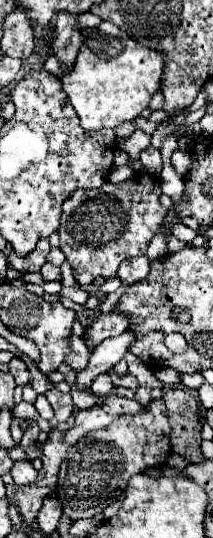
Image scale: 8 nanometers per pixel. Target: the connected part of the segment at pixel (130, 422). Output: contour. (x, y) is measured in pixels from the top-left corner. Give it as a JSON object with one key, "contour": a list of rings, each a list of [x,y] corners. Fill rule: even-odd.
{"contour":[[[161,398],[151,400],[147,410],[137,414],[123,414],[103,430],[85,434],[77,444],[69,446],[61,462],[57,498],[61,502],[63,514],[75,522],[105,510],[111,502],[119,500],[133,474],[163,466],[169,452],[169,420],[165,402]]]}

